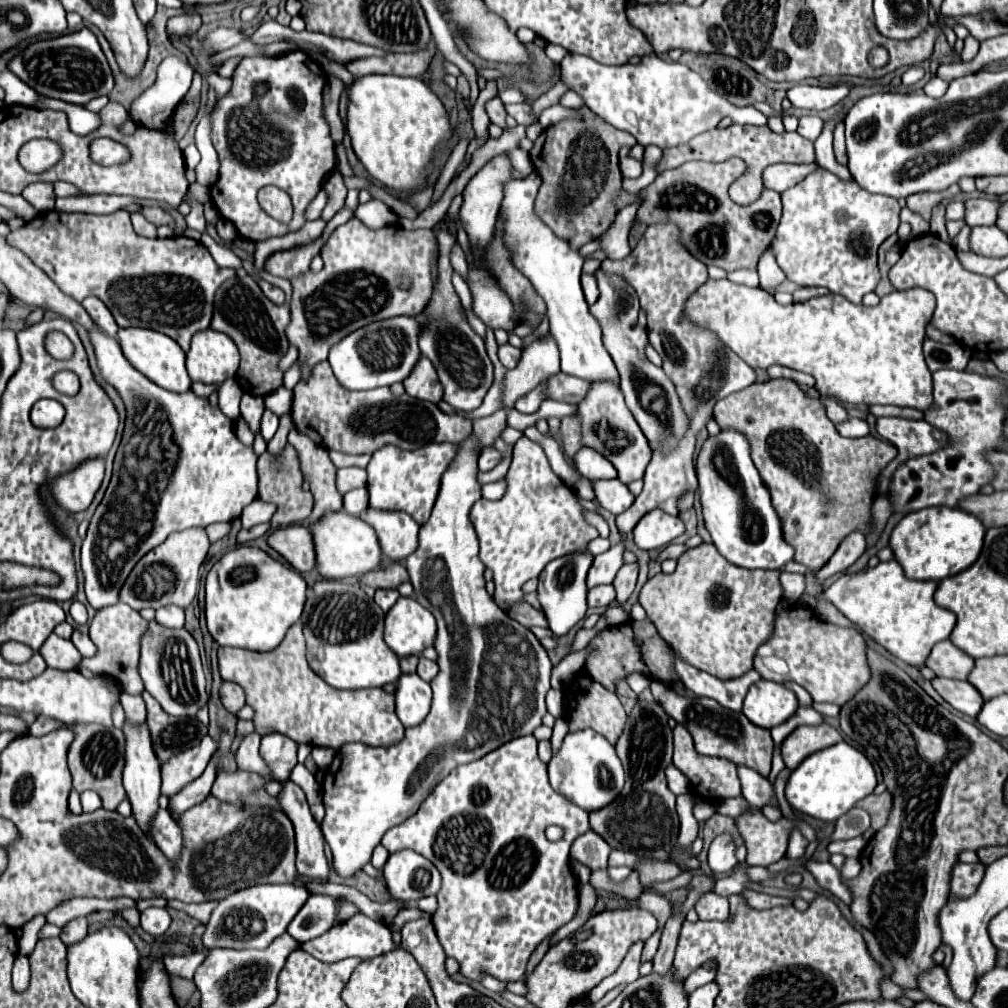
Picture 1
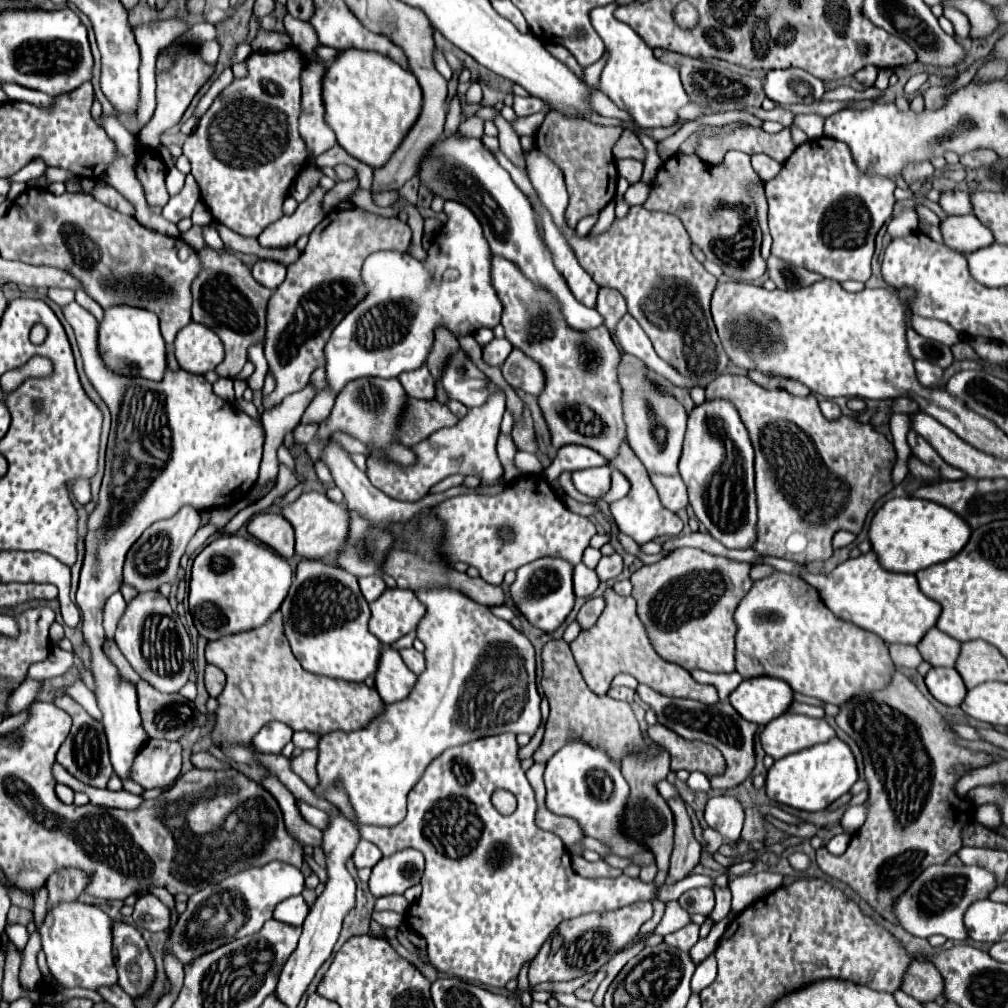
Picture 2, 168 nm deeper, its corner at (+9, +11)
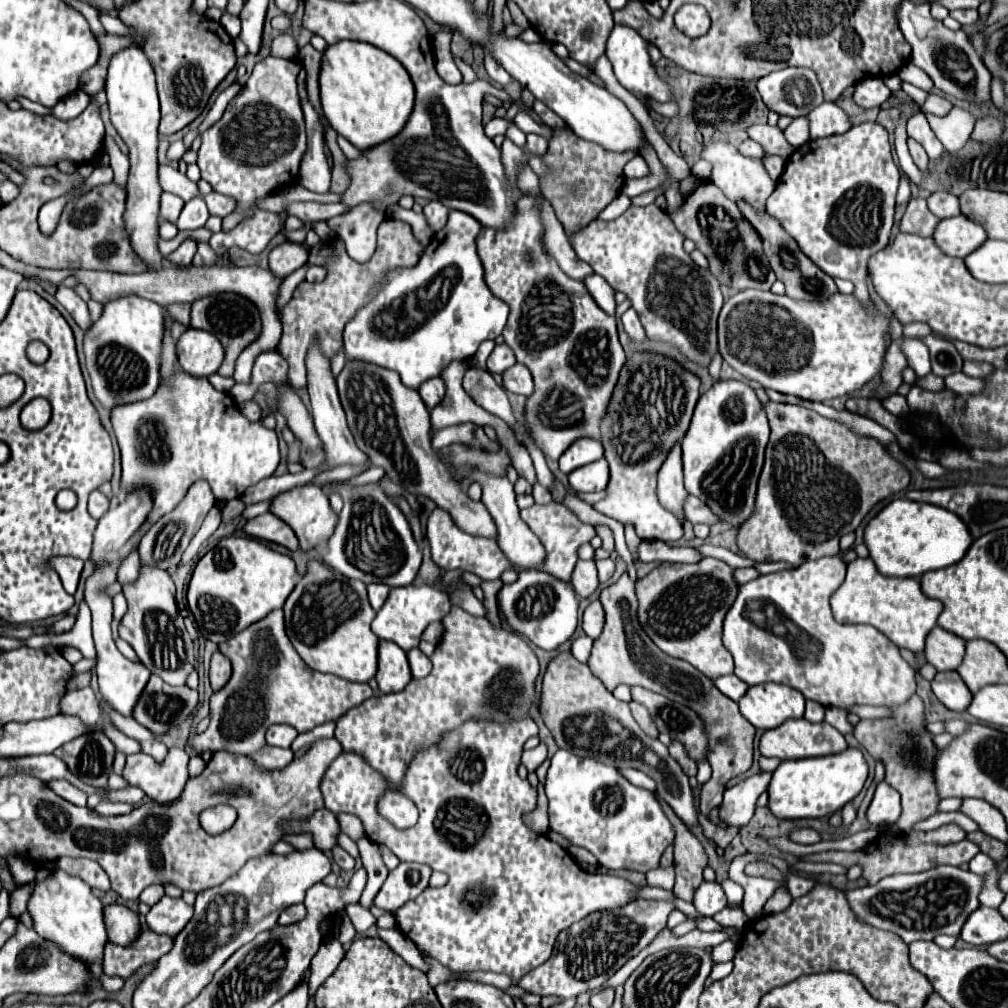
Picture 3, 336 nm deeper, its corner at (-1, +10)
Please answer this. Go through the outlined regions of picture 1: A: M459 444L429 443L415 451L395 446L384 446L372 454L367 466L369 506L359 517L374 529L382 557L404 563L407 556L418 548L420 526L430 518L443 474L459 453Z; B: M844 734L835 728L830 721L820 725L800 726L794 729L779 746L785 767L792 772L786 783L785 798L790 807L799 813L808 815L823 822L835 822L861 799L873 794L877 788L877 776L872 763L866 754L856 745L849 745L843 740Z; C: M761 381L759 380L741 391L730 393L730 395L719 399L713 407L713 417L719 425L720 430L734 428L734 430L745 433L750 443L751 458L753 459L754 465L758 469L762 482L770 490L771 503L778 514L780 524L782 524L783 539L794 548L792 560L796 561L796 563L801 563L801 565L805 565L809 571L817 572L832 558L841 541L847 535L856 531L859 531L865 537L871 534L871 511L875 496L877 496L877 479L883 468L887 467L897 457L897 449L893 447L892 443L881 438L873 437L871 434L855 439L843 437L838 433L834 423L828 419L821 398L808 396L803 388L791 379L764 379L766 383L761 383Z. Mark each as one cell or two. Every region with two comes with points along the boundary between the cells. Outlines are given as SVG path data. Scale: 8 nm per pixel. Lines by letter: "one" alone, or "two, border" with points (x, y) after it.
A: two, border (369, 506), (389, 510), (403, 510), (420, 525)
B: two, border (842, 741), (813, 752), (791, 771)
C: one

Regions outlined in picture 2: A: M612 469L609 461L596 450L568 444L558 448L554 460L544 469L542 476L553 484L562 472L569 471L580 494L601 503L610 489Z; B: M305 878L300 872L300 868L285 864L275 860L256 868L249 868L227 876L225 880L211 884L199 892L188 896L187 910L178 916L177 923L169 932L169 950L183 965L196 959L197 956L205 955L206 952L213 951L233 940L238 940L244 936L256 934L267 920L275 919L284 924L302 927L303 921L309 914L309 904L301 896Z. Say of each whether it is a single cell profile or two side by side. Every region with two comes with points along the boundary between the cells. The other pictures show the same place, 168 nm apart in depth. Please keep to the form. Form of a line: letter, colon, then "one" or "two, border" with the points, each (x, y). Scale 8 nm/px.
A: two, border (609, 464), (579, 469), (572, 473)
B: two, border (300, 894), (291, 895), (283, 899), (274, 908), (272, 918)

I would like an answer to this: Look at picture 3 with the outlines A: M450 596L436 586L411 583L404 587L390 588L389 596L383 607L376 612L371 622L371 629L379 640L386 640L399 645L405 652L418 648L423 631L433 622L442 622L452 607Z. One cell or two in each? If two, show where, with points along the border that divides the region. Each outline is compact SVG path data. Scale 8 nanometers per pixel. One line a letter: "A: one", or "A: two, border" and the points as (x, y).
A: one

